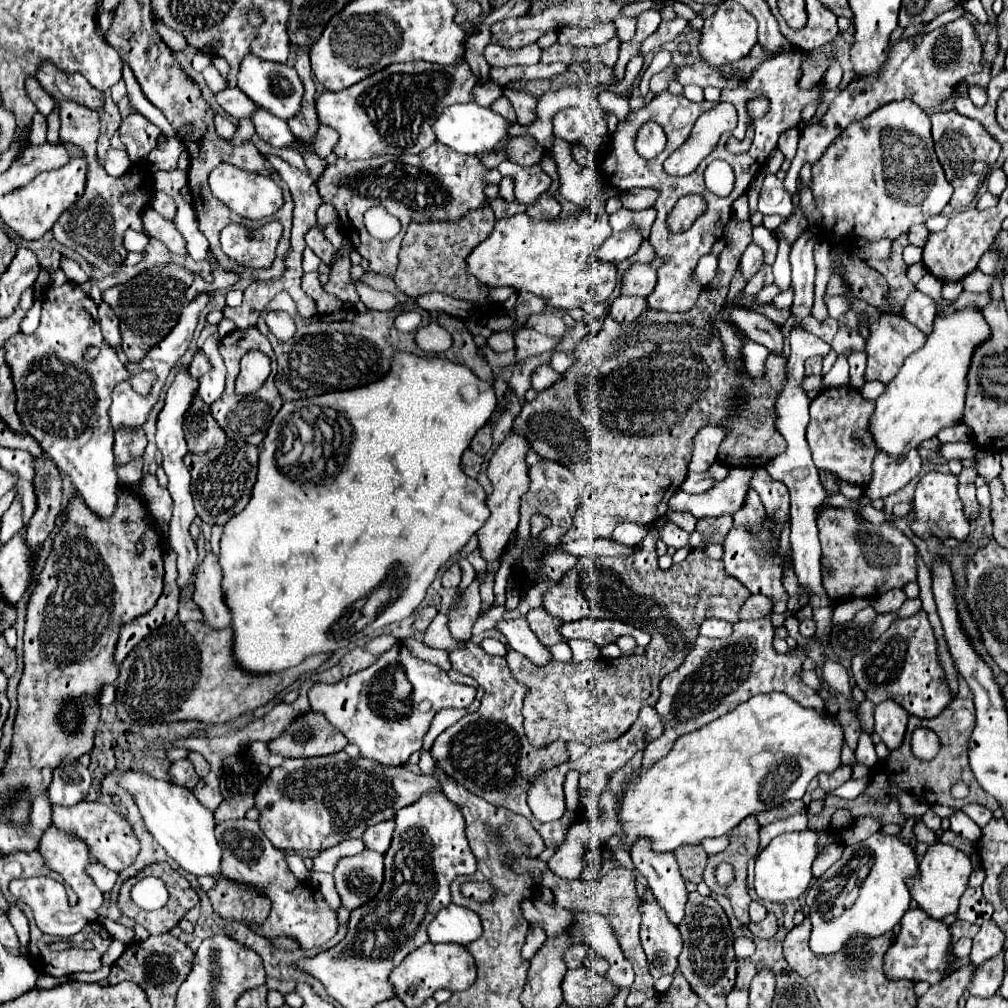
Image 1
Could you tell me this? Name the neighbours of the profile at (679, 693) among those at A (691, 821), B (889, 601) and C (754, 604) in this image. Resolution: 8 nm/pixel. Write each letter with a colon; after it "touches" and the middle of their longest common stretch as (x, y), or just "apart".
A: touches (732, 710)
B: apart
C: touches (755, 619)

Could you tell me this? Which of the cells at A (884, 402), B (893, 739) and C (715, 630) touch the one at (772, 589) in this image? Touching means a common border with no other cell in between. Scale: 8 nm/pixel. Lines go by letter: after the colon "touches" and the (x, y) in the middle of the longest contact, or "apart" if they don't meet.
A: apart
B: apart
C: apart

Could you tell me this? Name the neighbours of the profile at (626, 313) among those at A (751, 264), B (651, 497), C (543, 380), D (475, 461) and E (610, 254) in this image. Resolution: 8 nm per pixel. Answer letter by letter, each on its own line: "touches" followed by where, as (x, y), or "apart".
A: apart
B: touches (630, 323)
C: apart
D: apart
E: apart

